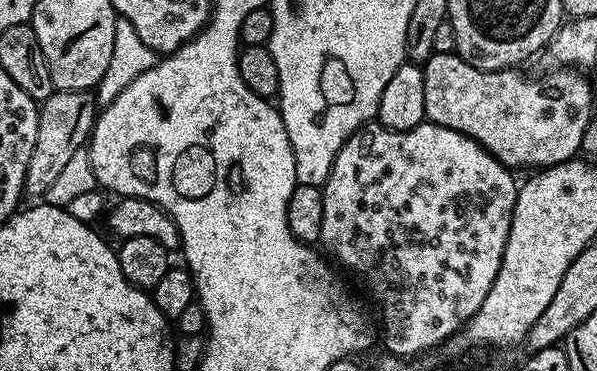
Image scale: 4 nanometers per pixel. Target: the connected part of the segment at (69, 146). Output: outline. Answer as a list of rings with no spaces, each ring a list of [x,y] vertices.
[[[57,90],[45,102],[39,103],[38,140],[34,140],[34,152],[30,152],[30,164],[26,164],[24,194],[44,196],[59,176],[69,159],[92,137],[92,127],[98,117],[96,95],[92,90]]]

